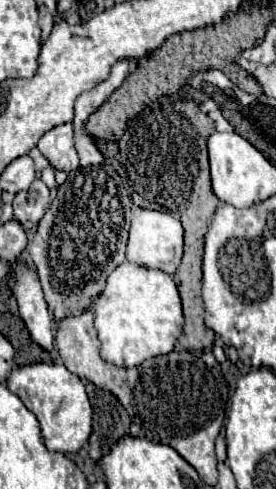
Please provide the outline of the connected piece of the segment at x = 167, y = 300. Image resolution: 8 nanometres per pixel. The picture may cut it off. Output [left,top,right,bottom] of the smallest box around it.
[94,263,184,367]

